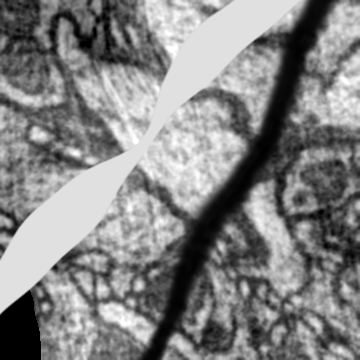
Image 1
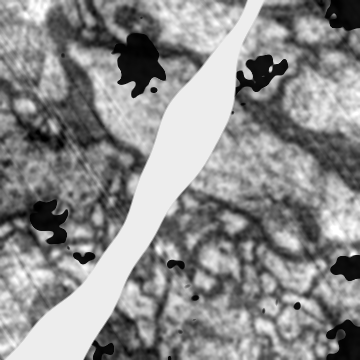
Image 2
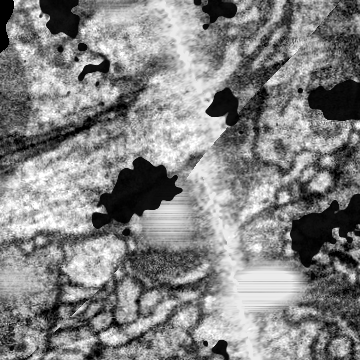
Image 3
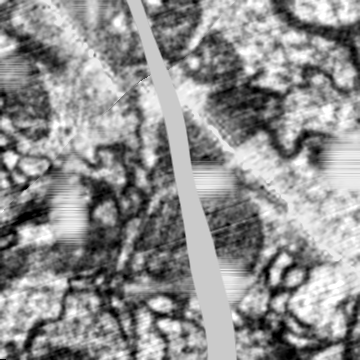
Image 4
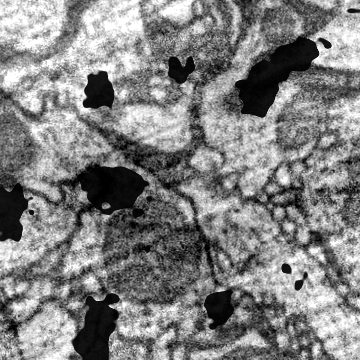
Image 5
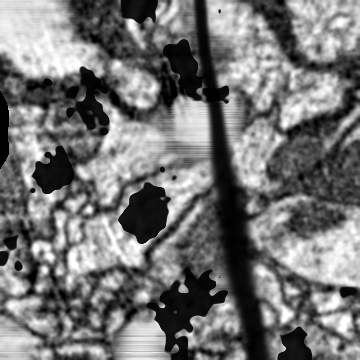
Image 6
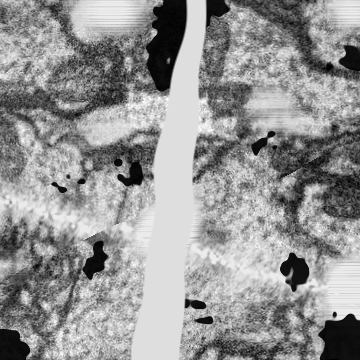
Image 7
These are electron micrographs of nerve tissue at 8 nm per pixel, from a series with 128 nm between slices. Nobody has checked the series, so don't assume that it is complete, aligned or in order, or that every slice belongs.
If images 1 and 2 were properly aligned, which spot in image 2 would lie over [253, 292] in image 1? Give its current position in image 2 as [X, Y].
[269, 276]

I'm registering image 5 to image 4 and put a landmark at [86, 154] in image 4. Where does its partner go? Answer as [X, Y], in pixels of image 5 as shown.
[262, 169]

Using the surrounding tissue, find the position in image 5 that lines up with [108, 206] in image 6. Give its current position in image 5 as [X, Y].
[252, 210]

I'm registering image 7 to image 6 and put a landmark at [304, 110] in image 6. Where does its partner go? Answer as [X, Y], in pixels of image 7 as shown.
[306, 103]

